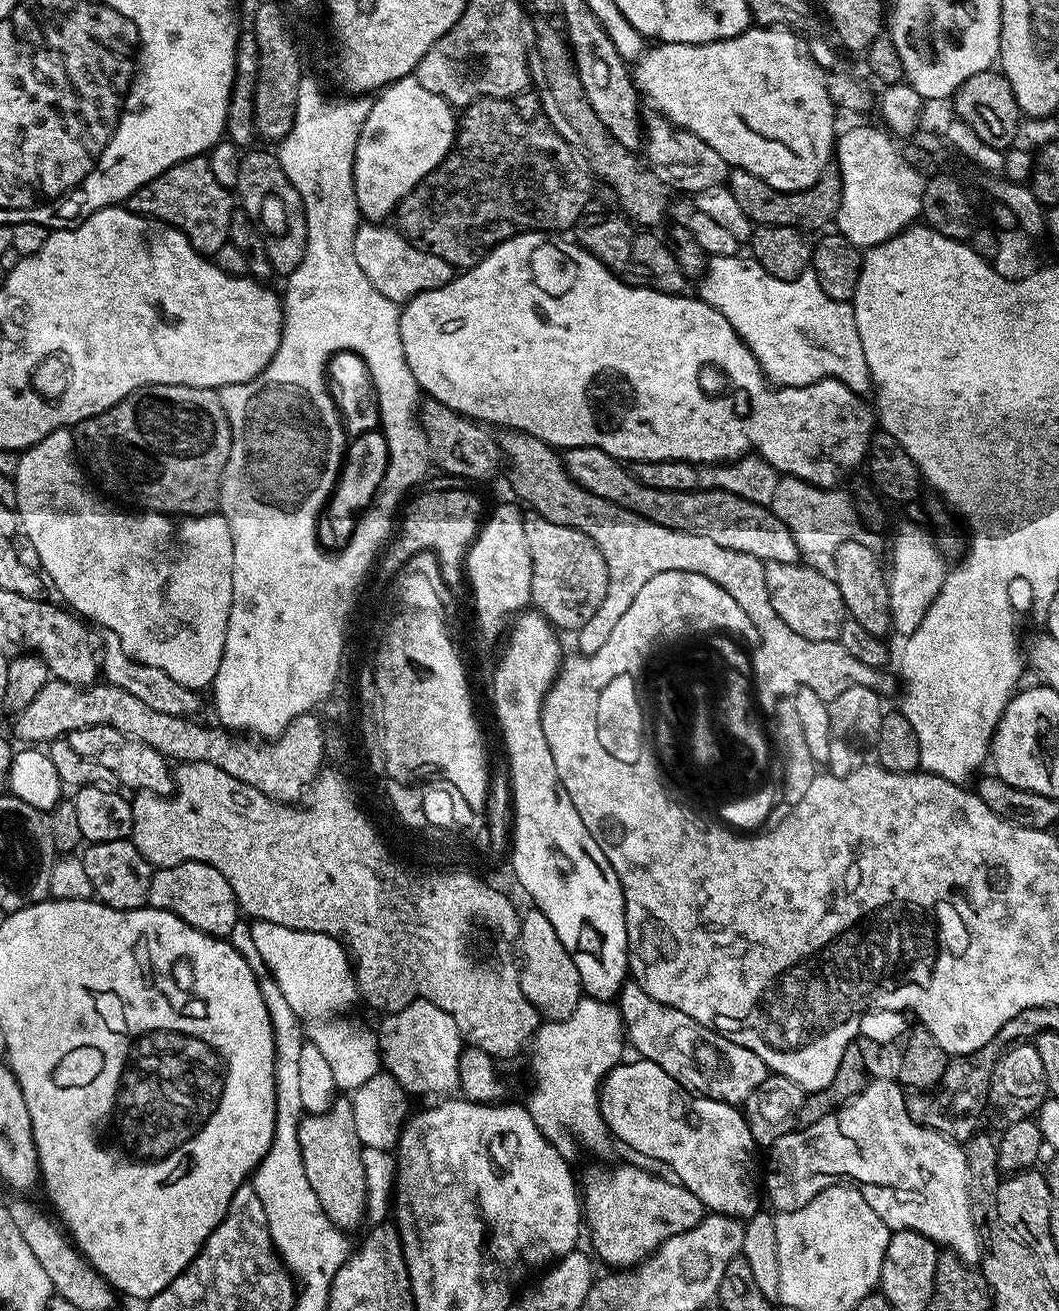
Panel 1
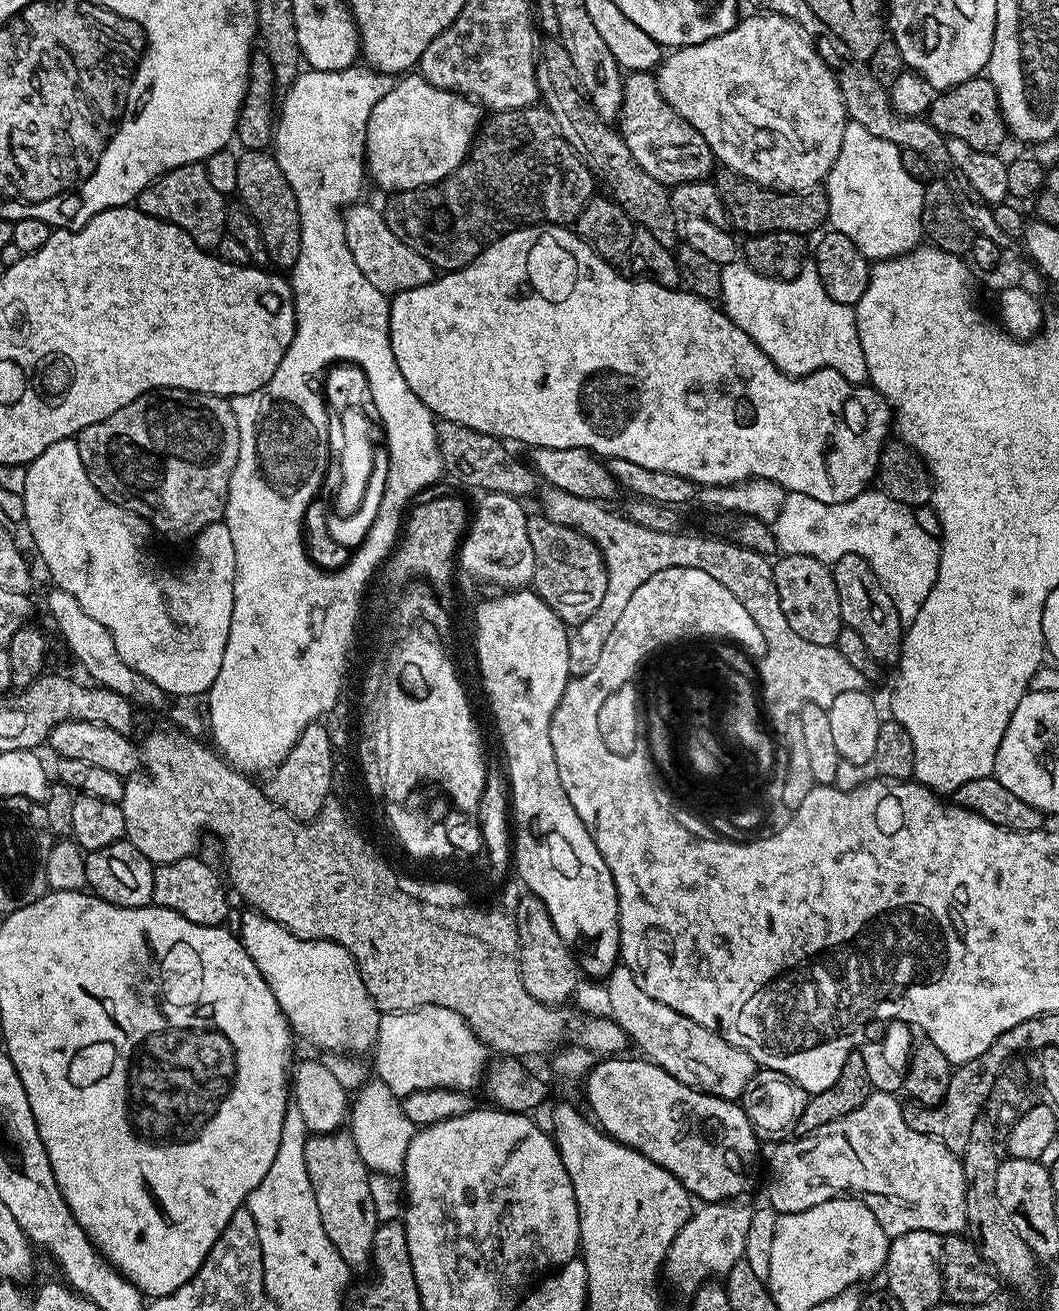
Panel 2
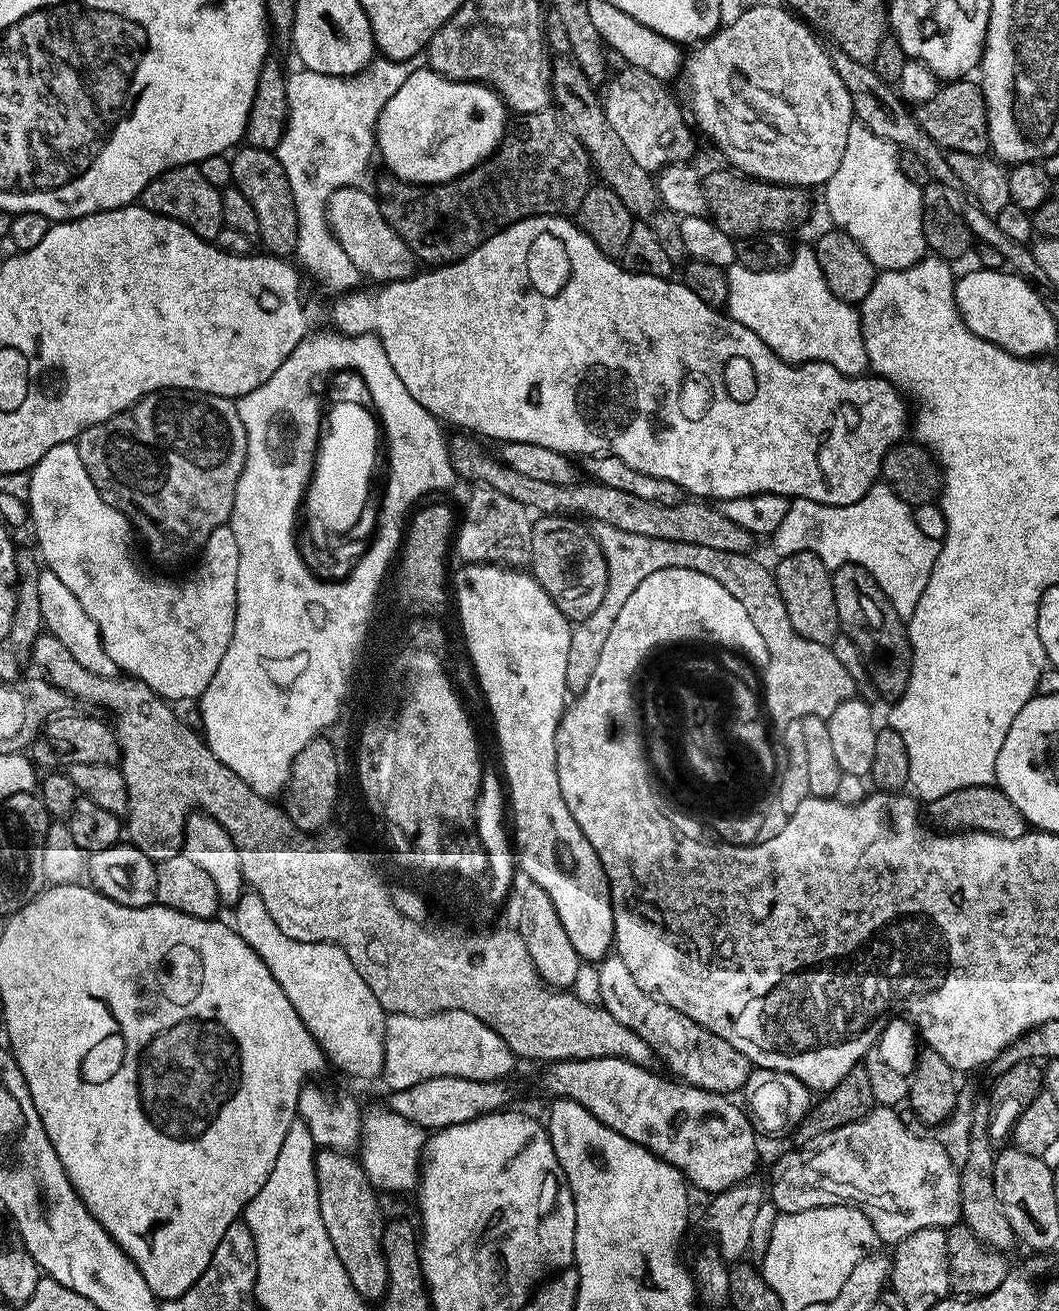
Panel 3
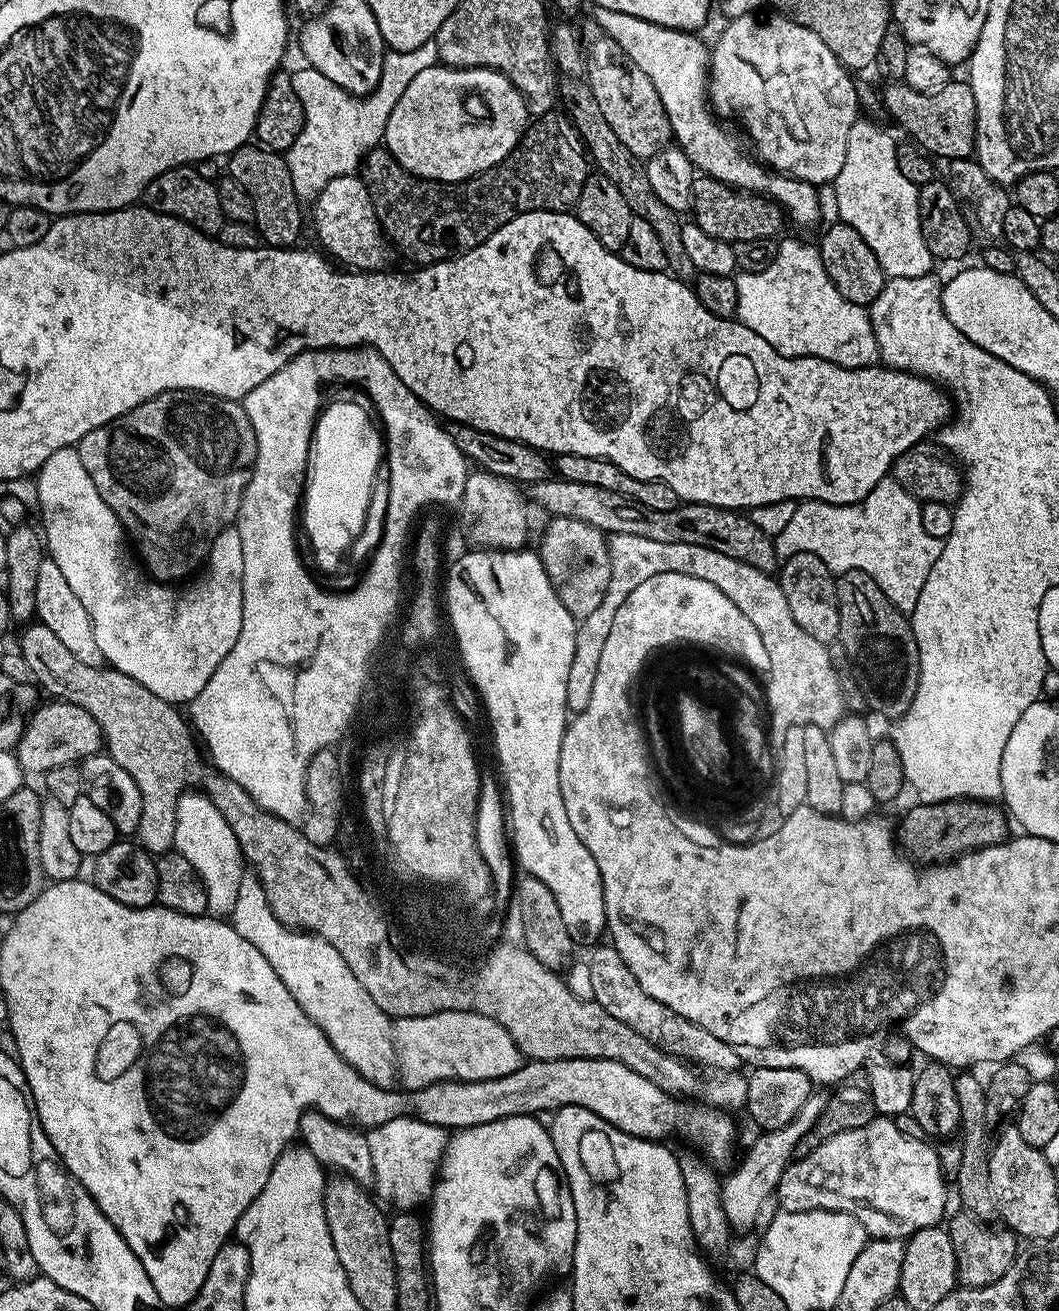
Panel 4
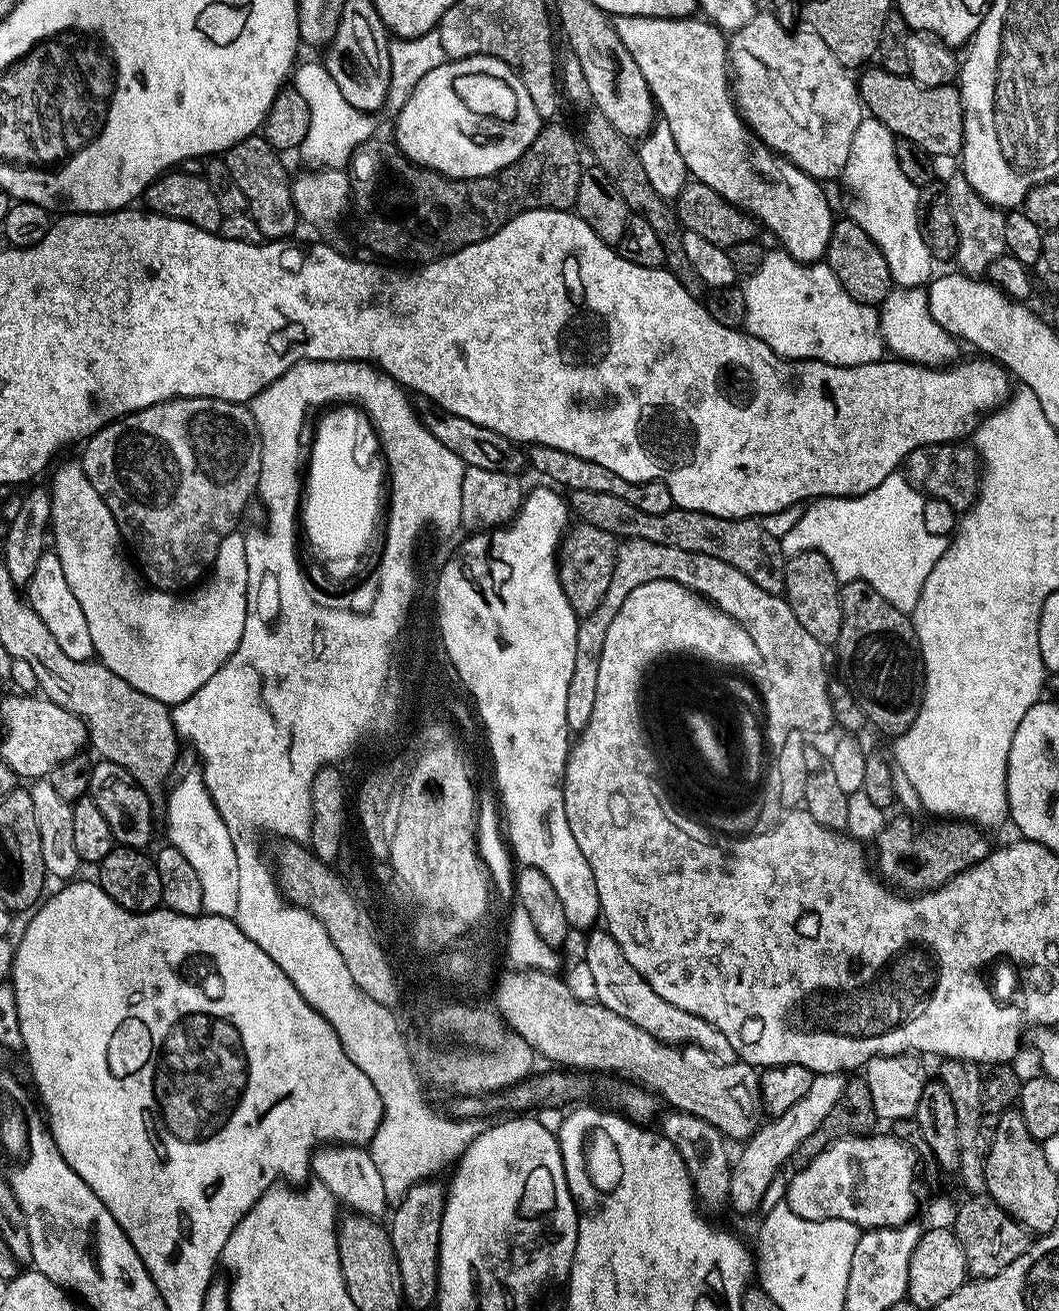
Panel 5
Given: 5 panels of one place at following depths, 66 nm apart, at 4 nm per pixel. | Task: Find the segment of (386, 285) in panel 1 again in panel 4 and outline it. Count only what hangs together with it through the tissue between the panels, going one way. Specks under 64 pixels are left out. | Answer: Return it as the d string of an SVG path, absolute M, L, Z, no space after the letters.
M359 175L343 176L326 182L324 189L315 196L311 204L310 224L316 227L316 236L321 244L319 247L333 261L341 260L344 263L341 265L362 272L378 272L389 267L388 259L394 253L394 248L384 235L374 214L370 194Z

